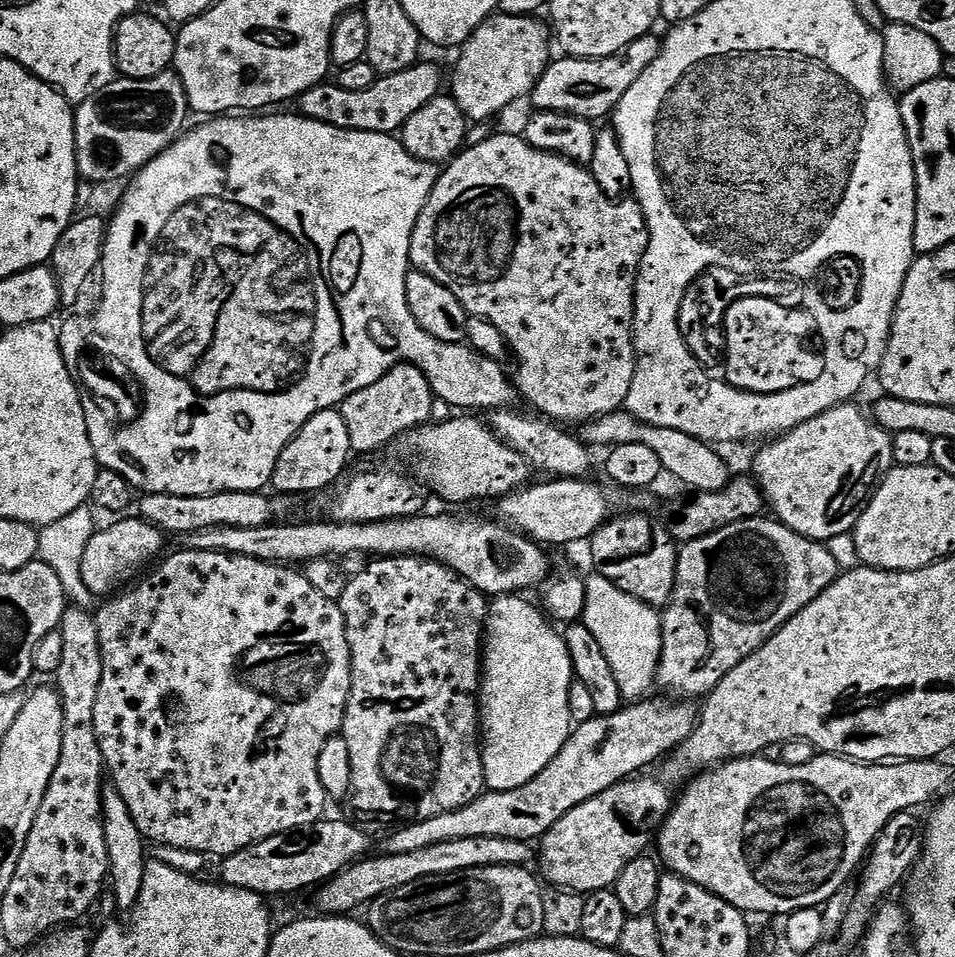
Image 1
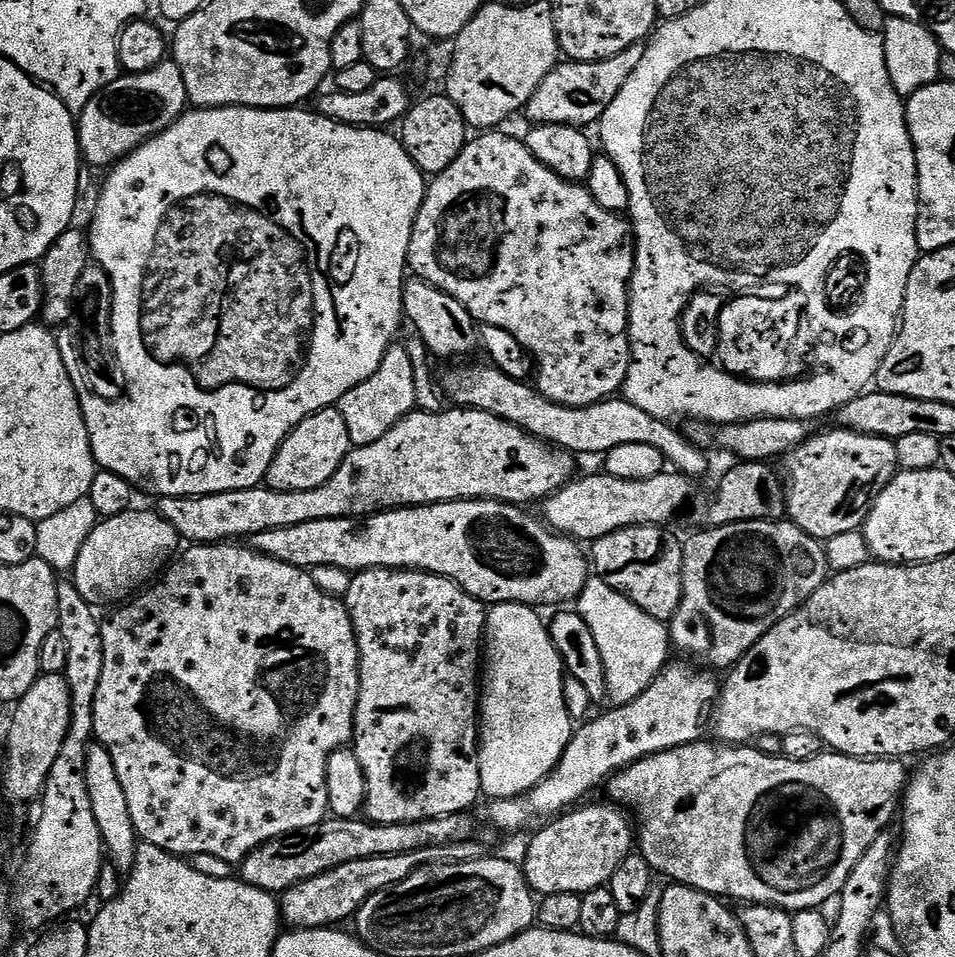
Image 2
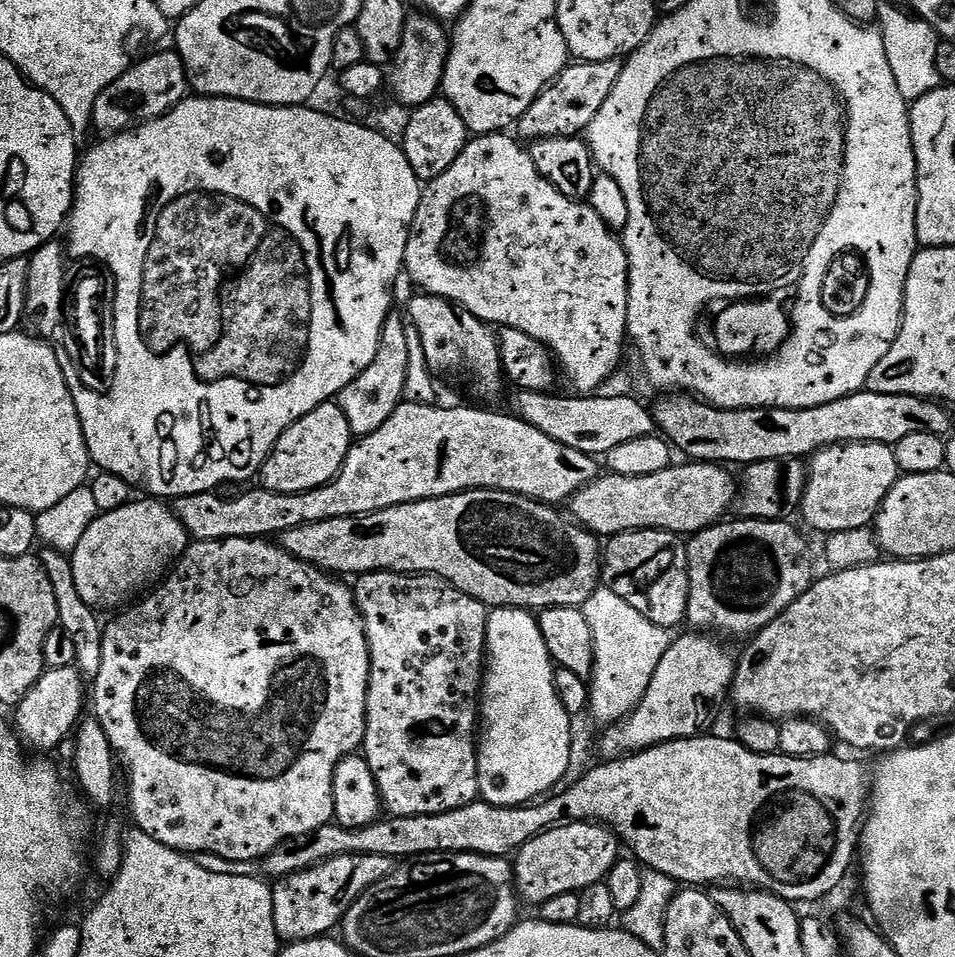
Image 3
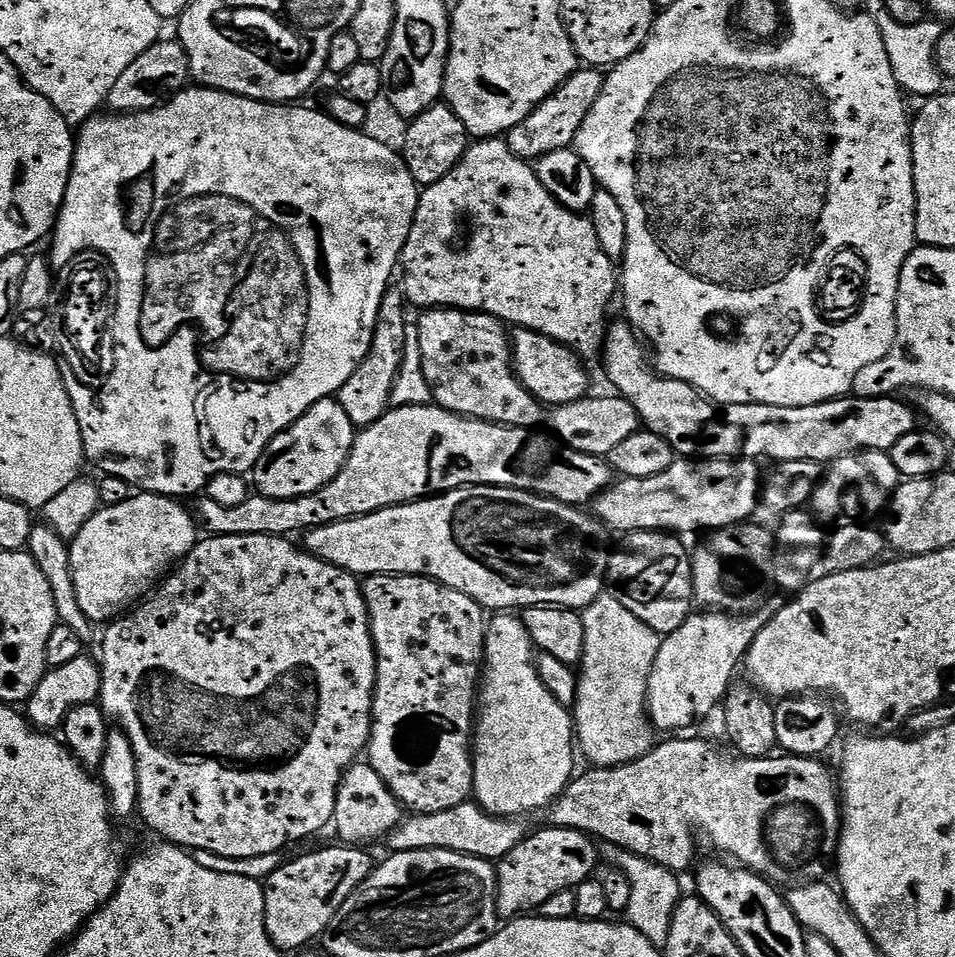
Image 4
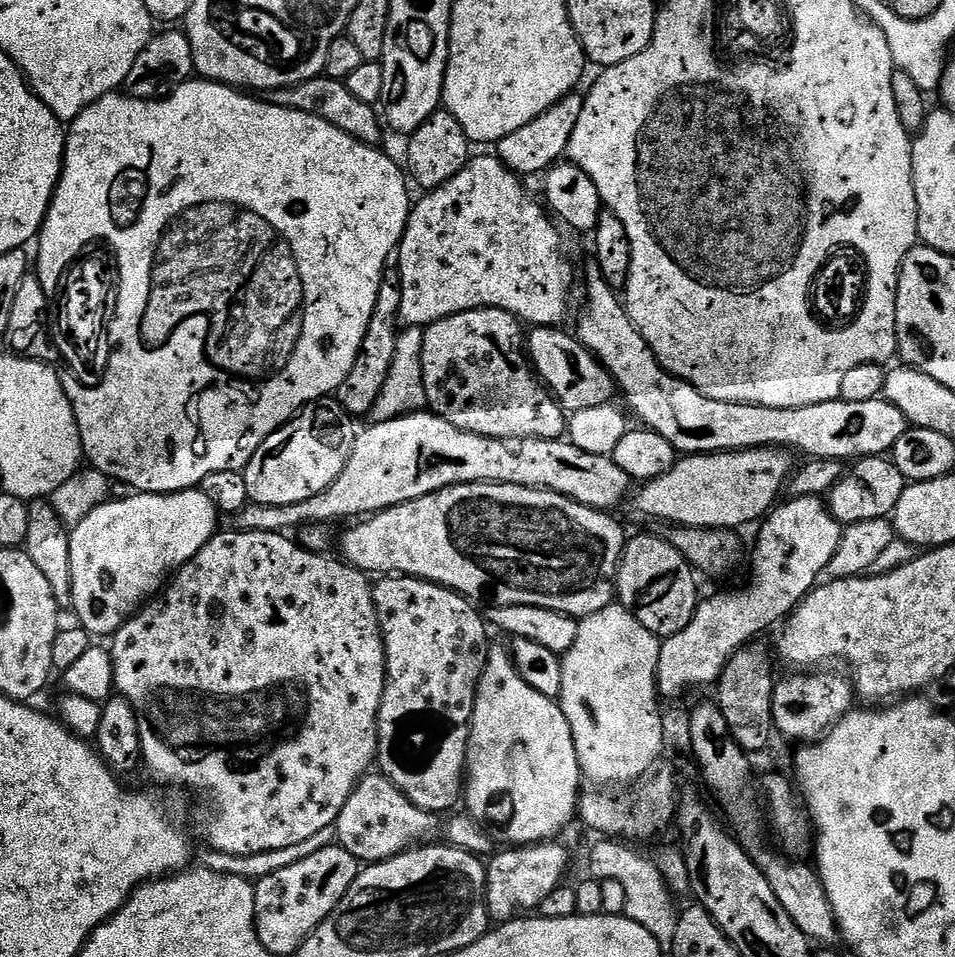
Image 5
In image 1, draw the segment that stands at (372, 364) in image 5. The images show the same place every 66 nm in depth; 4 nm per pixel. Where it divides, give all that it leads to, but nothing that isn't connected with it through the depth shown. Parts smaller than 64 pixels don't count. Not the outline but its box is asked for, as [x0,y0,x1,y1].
[338,364,434,453]

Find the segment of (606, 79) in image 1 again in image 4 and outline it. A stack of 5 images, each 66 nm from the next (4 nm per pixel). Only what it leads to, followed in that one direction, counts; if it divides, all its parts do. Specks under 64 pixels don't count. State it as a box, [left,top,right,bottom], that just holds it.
[506,66,604,162]

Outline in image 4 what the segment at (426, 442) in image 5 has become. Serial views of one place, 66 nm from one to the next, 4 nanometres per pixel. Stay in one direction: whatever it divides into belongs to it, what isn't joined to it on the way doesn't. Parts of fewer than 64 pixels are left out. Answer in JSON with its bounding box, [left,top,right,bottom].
[194,403,614,538]

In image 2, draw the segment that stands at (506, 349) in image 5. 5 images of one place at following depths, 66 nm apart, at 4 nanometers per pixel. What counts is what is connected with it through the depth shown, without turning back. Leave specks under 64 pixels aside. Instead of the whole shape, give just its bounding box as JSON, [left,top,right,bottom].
[403,278,478,357]

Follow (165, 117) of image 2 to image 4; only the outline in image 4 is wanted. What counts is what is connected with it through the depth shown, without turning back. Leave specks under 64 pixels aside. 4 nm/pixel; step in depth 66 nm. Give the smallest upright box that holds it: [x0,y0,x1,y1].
[107,39,189,114]

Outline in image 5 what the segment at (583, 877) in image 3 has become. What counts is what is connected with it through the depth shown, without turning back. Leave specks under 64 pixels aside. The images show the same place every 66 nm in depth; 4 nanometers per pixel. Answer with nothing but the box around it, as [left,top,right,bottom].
[484,842,568,925]

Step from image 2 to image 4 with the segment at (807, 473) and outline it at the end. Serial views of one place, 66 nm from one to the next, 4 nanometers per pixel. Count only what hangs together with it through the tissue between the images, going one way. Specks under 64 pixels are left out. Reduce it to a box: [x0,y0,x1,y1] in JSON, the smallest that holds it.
[810,452,901,526]

